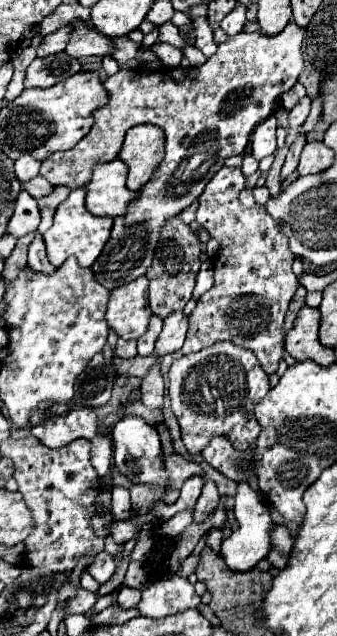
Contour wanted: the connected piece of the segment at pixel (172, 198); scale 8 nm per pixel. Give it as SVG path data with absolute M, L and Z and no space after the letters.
M288 23L286 29L274 37L242 31L218 47L218 51L200 67L200 75L194 83L190 79L176 83L170 71L120 71L104 81L110 101L94 113L96 123L92 131L76 147L58 151L42 161L40 175L52 185L78 189L90 181L95 164L118 157L130 127L152 123L164 129L166 157L162 165L140 189L140 197L130 205L128 215L114 219L112 235L102 255L92 265L94 279L108 291L146 273L152 265L162 225L202 195L214 173L222 169L226 155L243 153L252 131L270 117L282 93L294 87L304 69L304 31L306 29L296 23Z

